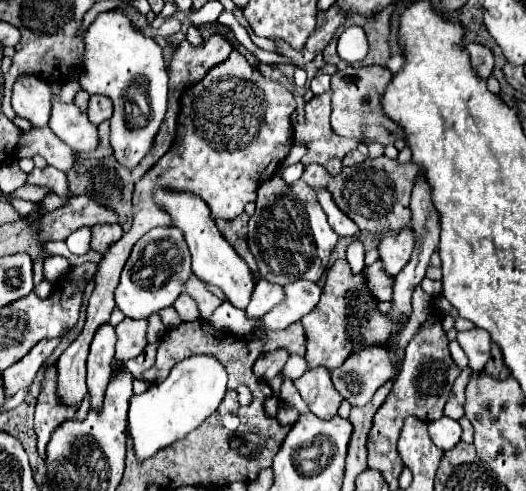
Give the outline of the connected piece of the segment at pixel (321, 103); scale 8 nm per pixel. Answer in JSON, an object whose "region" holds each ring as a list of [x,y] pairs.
{"region":[[[330,92],[314,96],[306,102],[306,124],[294,126],[294,140],[306,142],[308,152],[302,156],[302,164],[322,164],[328,172],[340,172],[343,159],[360,142],[338,138],[330,126]]]}

